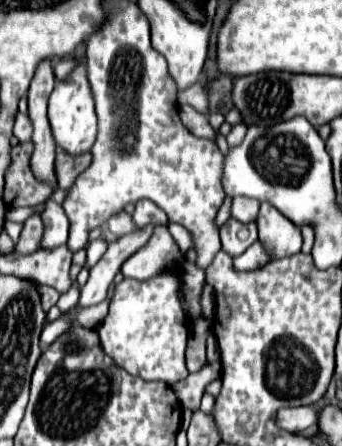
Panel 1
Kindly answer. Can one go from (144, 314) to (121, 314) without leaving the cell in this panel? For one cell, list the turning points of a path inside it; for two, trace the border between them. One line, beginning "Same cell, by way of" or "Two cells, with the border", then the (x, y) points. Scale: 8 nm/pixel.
Same cell, by way of (132, 312)

